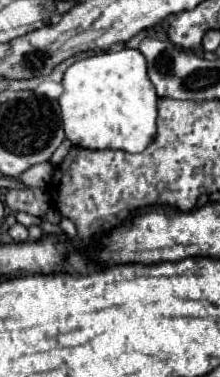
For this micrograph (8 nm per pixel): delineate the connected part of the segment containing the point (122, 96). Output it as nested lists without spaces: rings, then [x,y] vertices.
[[[123,47],[75,61],[63,77],[65,93],[59,97],[63,127],[75,147],[121,149],[141,153],[155,135],[157,91],[147,73],[147,61],[139,49]]]

